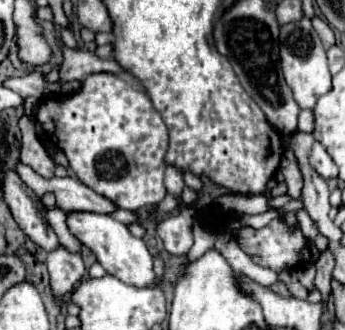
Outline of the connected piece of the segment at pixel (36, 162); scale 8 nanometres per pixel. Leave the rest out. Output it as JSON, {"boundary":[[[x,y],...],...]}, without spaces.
{"boundary":[[[24,113],[18,119],[18,129],[22,135],[22,149],[20,149],[20,161],[28,167],[32,167],[38,175],[42,175],[44,179],[54,177],[54,163],[46,151],[46,147],[42,145],[42,141],[38,139],[36,133],[36,125],[34,119]]]}

